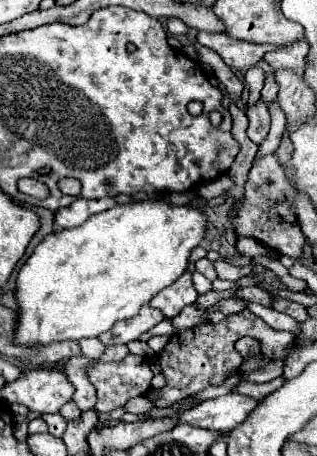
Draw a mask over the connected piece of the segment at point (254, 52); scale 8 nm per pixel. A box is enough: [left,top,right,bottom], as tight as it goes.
[196,31,276,71]

